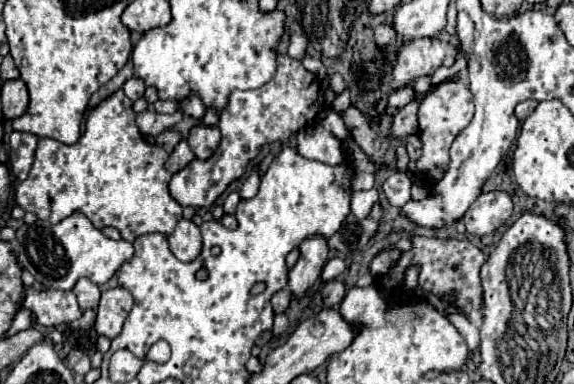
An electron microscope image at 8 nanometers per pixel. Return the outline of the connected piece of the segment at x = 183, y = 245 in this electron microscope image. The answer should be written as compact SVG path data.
M179 220L173 234L169 234L169 248L181 262L191 262L201 252L201 232L191 220Z

